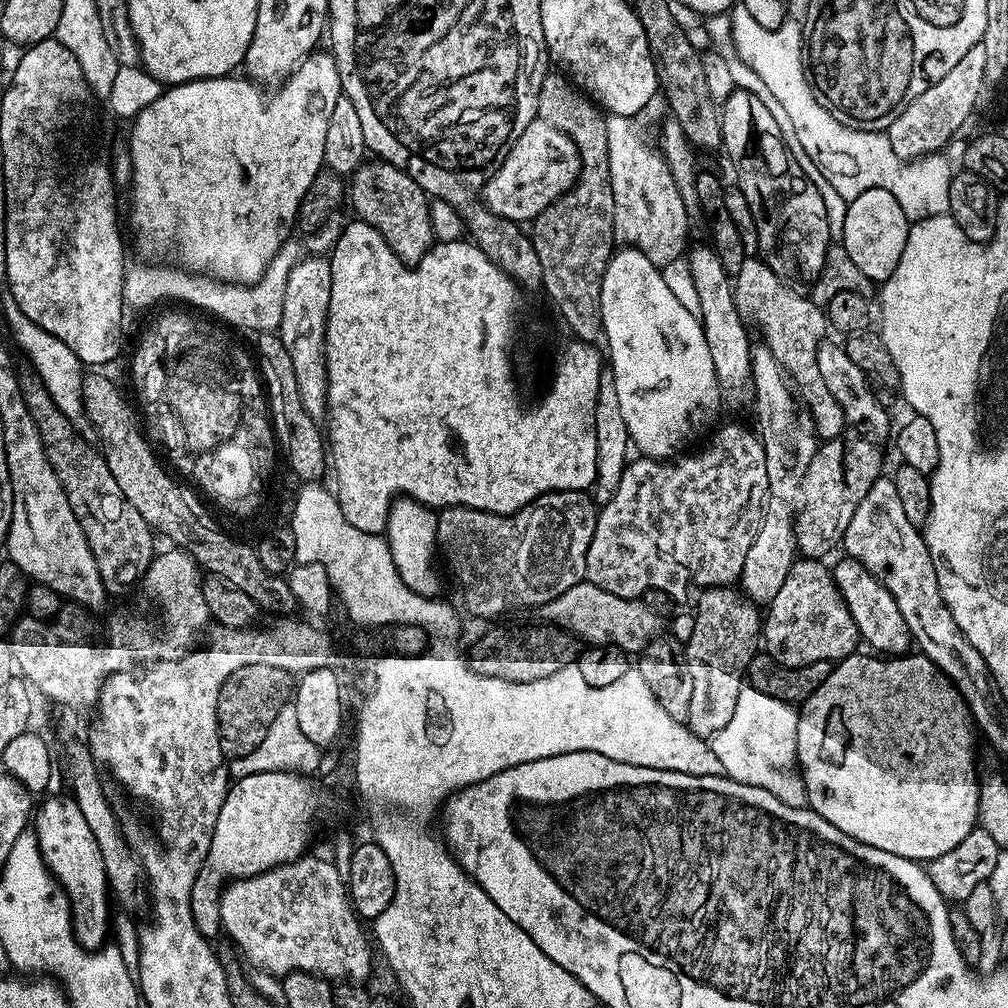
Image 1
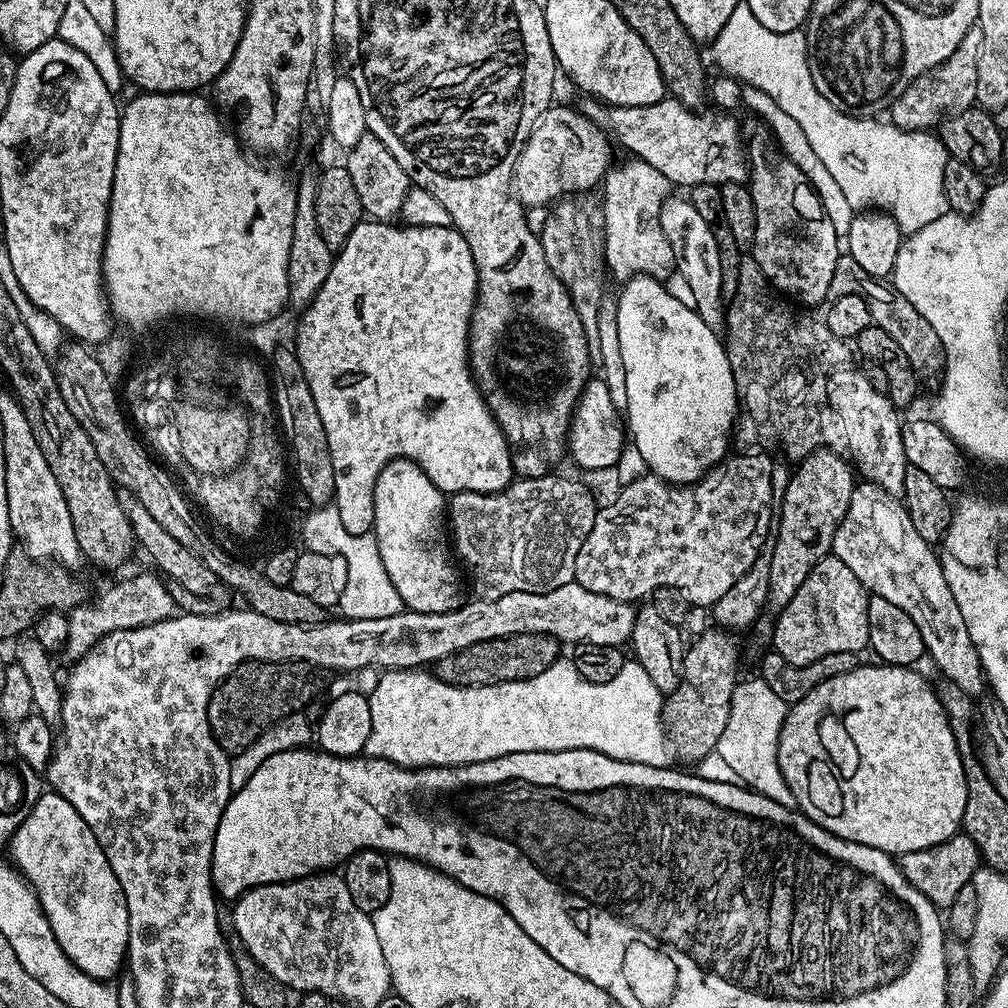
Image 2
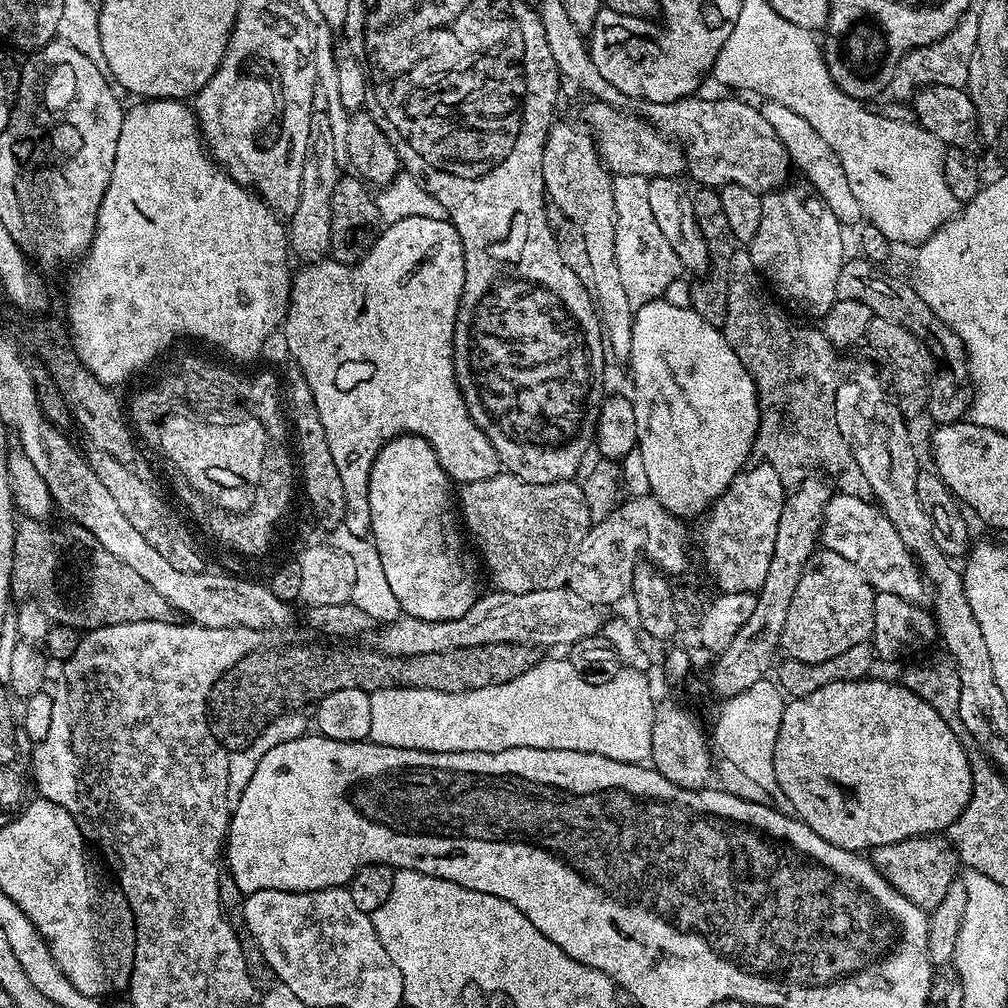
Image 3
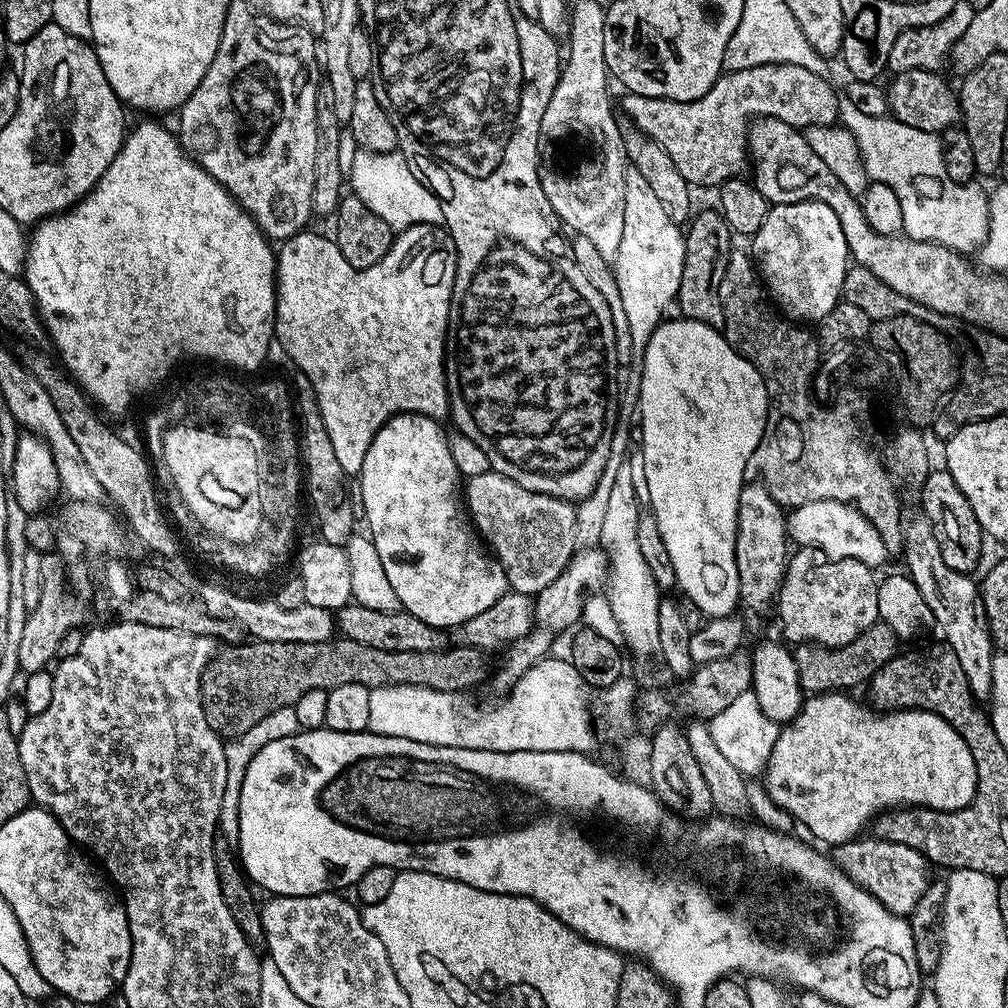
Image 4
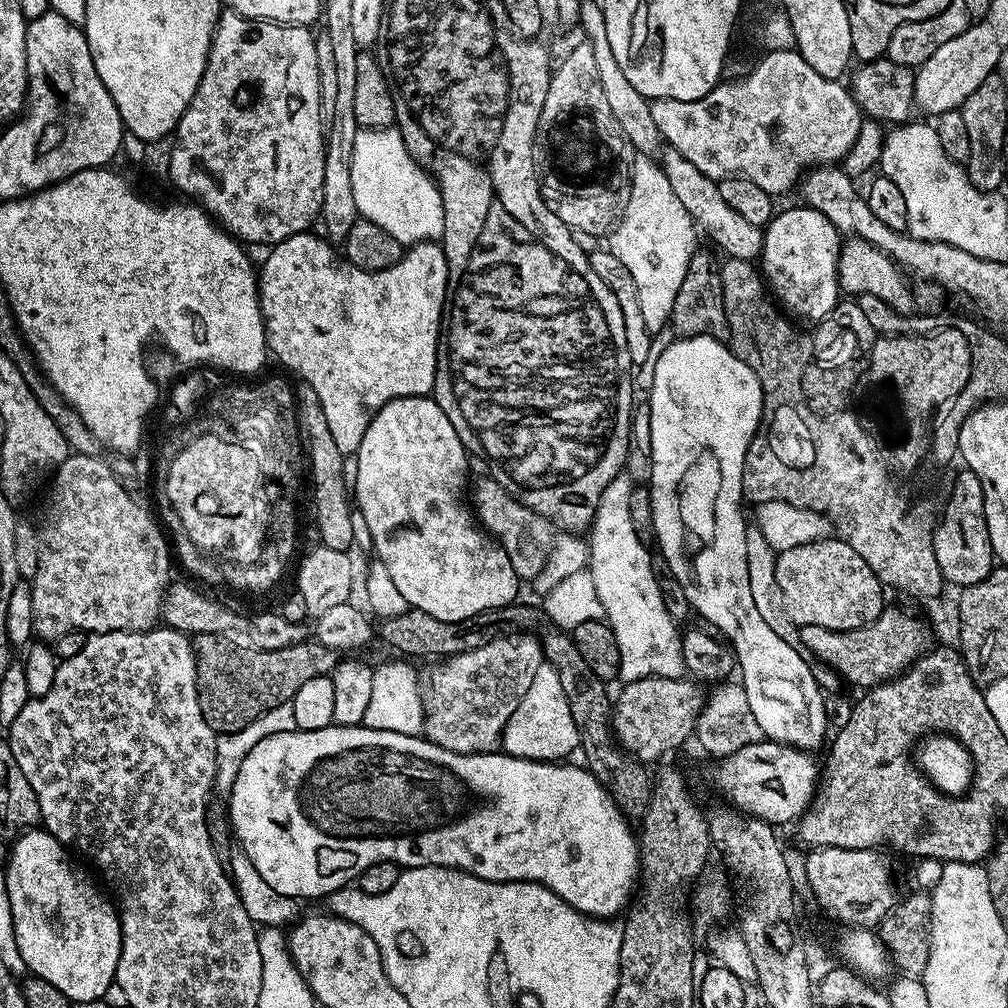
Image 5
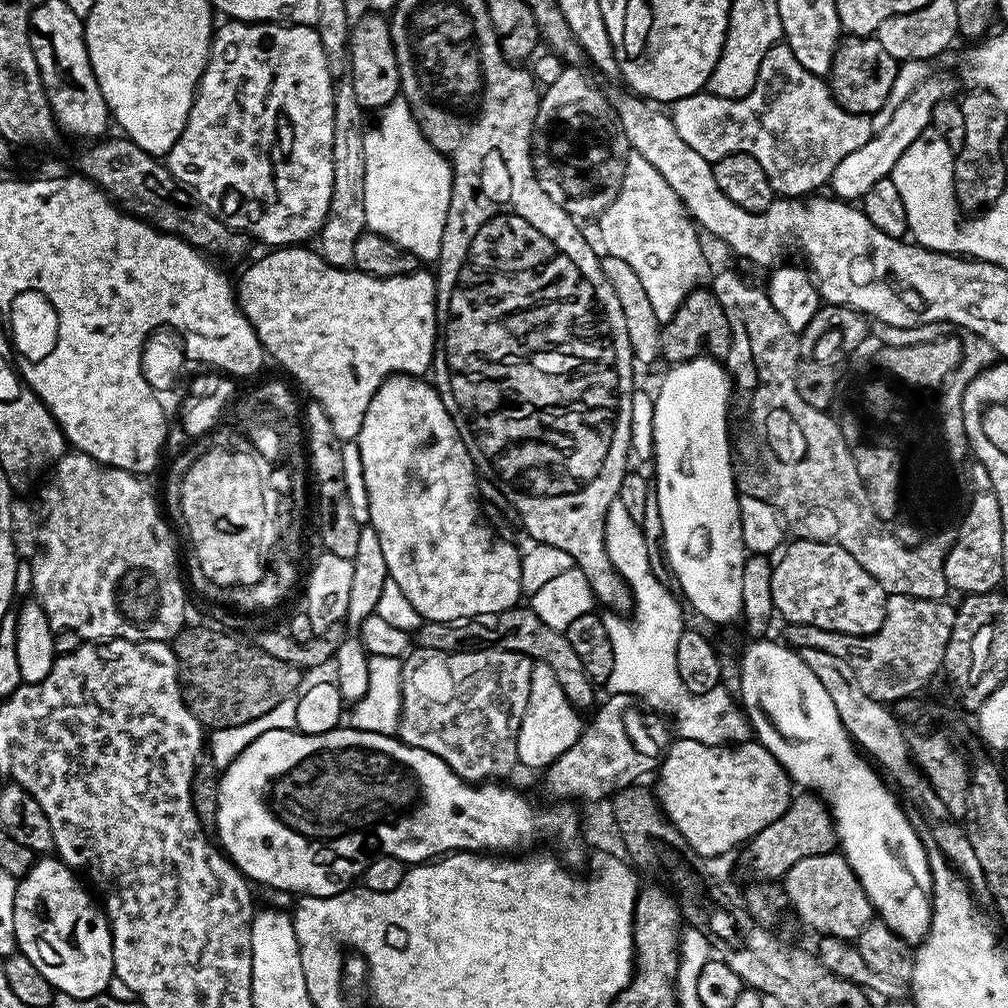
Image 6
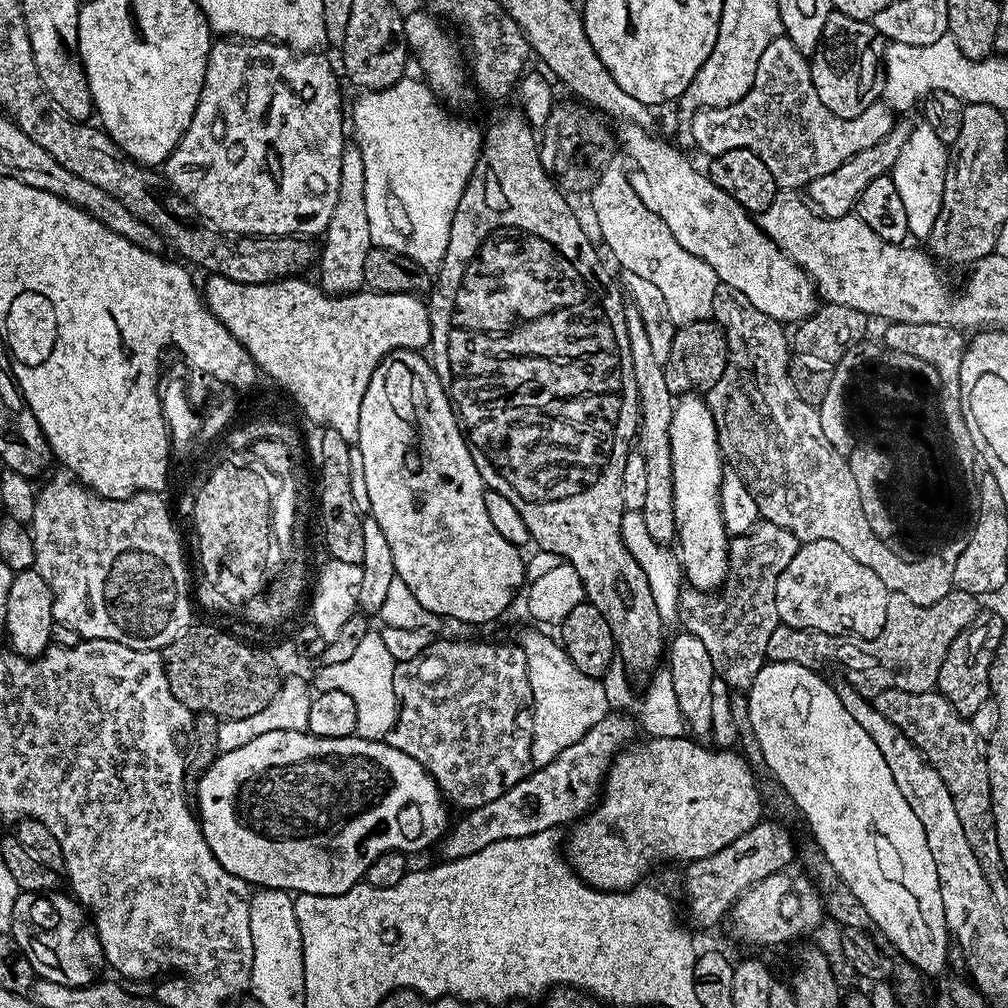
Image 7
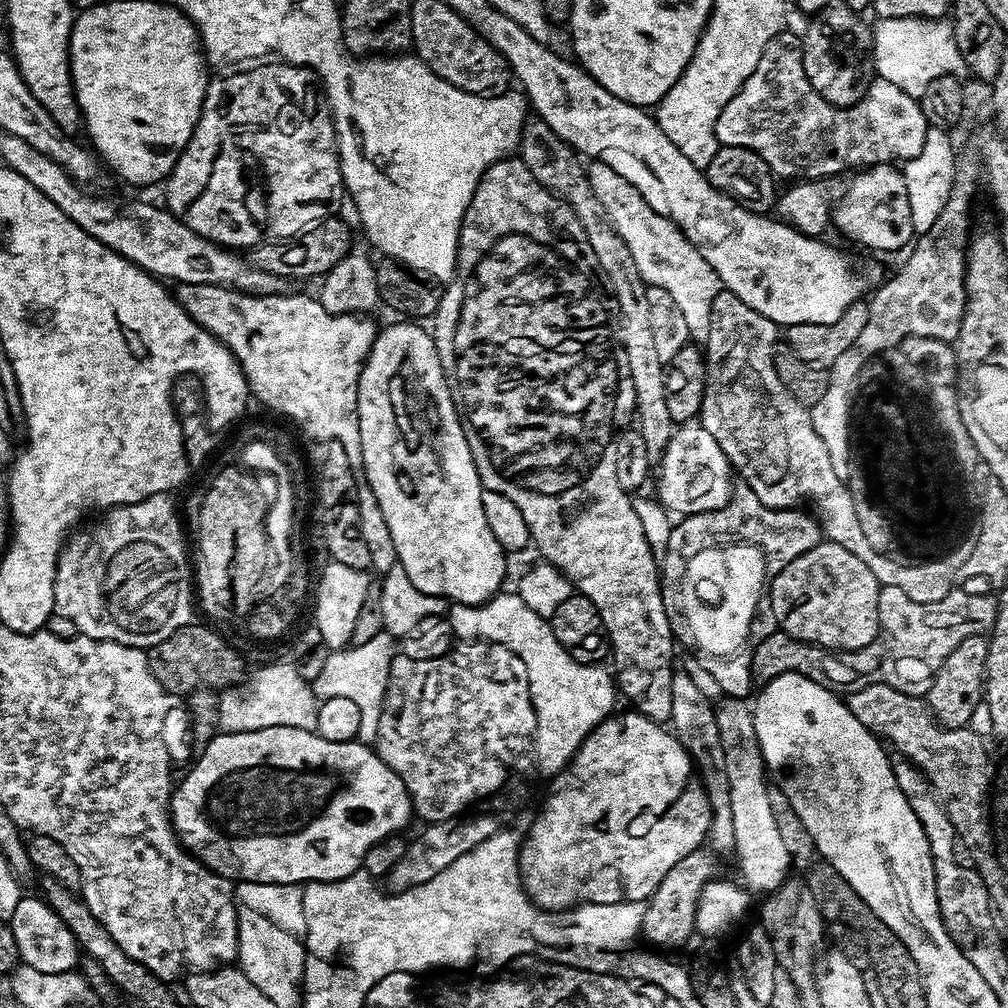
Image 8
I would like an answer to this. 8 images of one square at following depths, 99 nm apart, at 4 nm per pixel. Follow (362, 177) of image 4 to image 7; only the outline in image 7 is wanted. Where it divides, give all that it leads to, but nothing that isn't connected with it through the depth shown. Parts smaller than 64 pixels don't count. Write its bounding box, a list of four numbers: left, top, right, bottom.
[350,78,482,269]

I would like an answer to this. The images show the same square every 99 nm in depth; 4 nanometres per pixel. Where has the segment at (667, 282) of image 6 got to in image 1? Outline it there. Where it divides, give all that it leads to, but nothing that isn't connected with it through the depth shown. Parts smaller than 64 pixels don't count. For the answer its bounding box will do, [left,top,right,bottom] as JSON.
[606,115,690,269]

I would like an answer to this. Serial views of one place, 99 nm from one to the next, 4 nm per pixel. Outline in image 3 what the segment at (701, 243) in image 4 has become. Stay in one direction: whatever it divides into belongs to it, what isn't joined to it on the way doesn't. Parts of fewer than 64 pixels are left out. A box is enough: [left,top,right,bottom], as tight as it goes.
[691,186,738,329]

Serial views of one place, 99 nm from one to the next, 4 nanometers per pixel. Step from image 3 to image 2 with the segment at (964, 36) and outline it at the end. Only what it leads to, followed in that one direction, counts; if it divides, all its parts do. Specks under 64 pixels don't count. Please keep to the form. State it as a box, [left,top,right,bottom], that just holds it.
[890,27,982,132]

